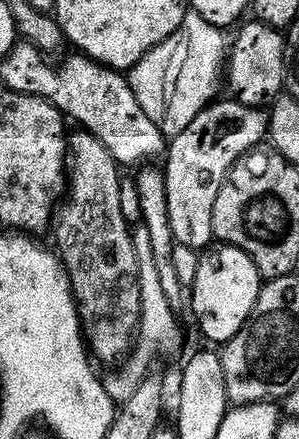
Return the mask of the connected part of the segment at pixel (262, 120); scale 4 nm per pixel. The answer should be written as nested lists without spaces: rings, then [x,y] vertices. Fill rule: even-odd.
[[[233,98],[225,99],[215,99],[205,108],[201,108],[196,118],[192,118],[192,122],[188,122],[184,130],[180,130],[180,134],[169,137],[168,147],[164,152],[168,226],[171,227],[175,245],[181,247],[183,244],[186,248],[202,250],[214,240],[212,206],[216,206],[216,194],[220,194],[220,186],[228,170],[245,152],[259,147],[268,136],[268,116],[263,109],[244,106]]]

